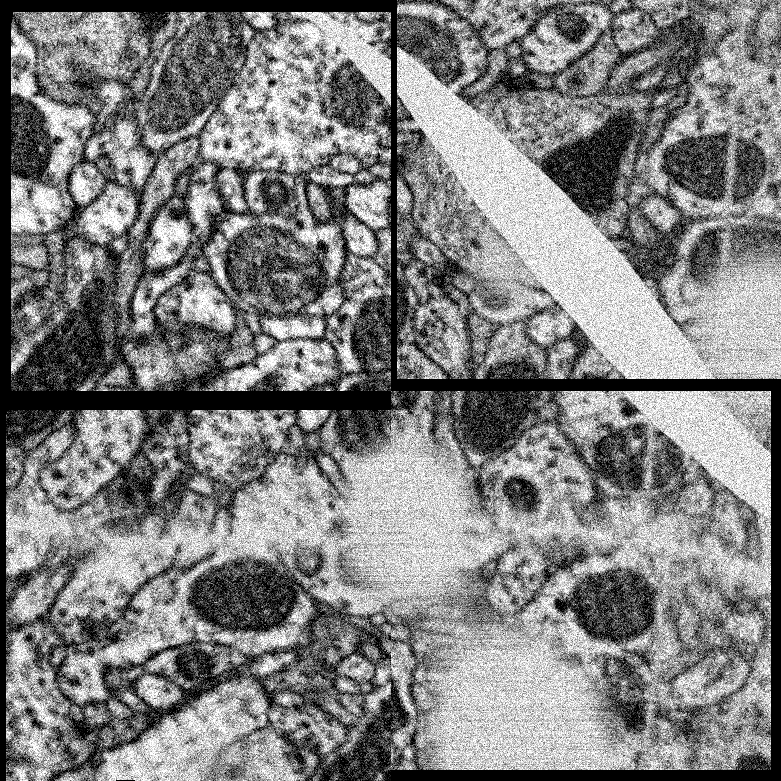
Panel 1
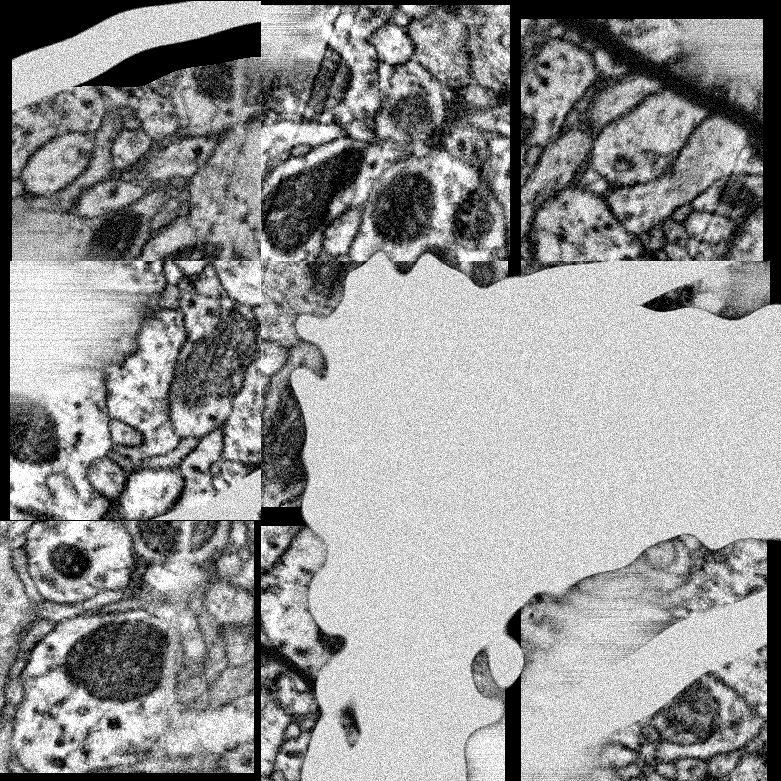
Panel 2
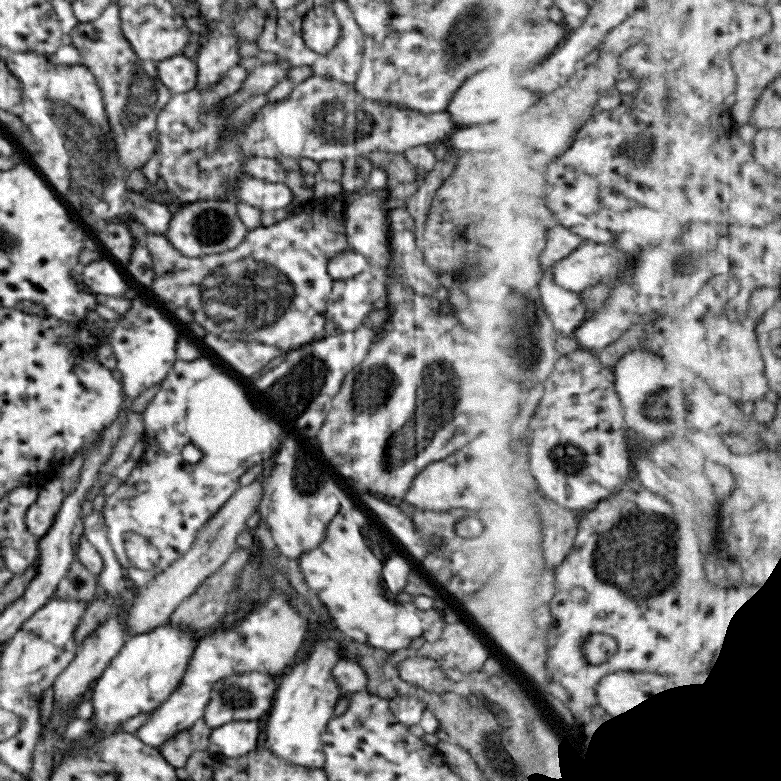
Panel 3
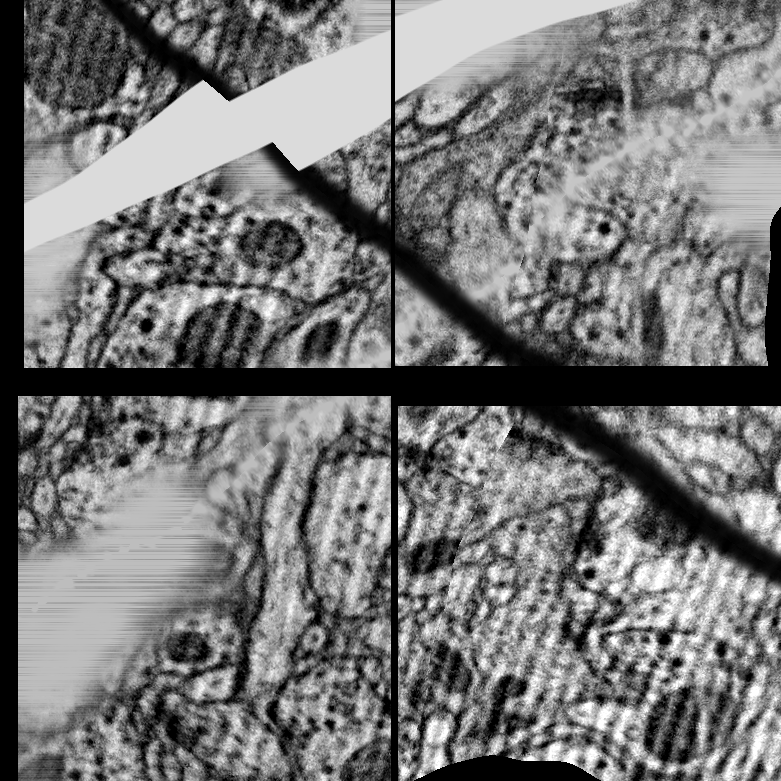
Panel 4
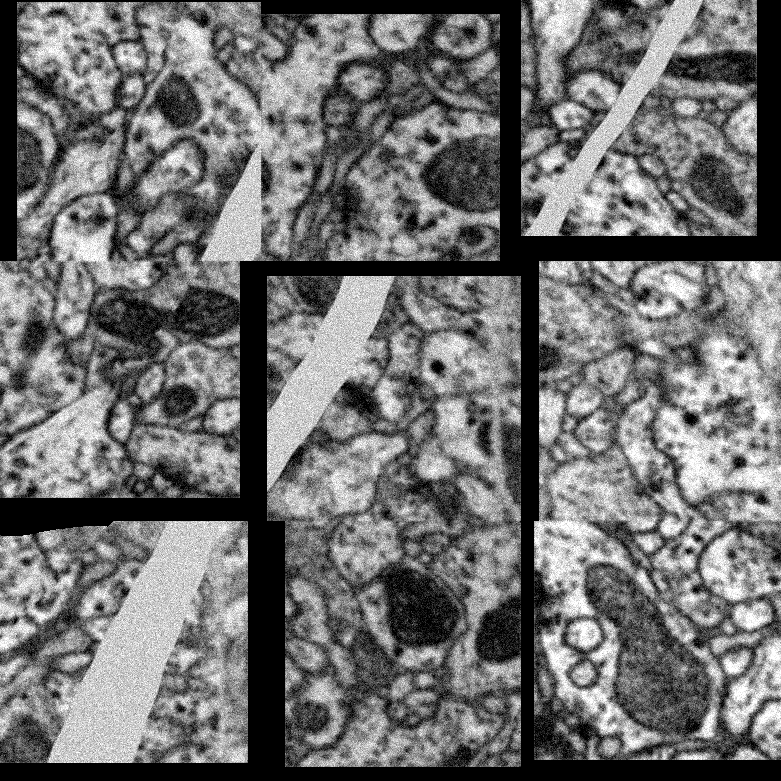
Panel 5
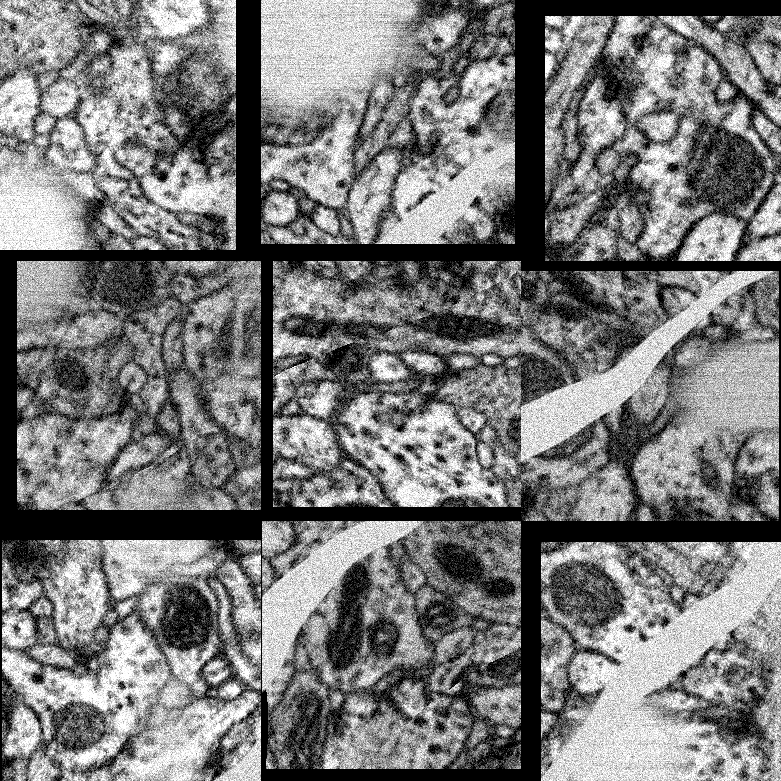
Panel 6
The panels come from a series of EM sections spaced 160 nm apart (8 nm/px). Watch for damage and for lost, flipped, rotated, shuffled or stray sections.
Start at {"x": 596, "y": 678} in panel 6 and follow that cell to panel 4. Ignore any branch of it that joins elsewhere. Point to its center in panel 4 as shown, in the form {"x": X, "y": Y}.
{"x": 451, "y": 95}

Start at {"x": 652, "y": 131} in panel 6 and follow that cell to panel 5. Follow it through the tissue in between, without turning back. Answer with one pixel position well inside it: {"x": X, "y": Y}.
{"x": 584, "y": 635}

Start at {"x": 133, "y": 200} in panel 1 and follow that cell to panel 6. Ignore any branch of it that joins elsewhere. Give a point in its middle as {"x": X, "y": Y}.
{"x": 761, "y": 256}

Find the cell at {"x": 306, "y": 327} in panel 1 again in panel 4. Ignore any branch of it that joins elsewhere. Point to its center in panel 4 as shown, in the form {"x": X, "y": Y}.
{"x": 184, "y": 346}

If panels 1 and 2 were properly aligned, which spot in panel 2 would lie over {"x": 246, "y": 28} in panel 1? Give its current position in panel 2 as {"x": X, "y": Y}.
{"x": 259, "y": 329}

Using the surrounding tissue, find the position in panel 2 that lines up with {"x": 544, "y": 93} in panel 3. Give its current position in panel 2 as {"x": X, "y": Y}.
{"x": 118, "y": 200}

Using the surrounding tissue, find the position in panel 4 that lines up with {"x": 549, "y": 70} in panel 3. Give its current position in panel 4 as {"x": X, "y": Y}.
{"x": 507, "y": 89}

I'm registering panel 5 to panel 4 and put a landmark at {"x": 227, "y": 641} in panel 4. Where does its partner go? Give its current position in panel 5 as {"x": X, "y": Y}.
{"x": 225, "y": 386}

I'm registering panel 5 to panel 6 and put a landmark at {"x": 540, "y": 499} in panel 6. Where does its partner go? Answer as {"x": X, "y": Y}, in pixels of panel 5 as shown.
{"x": 468, "y": 250}

